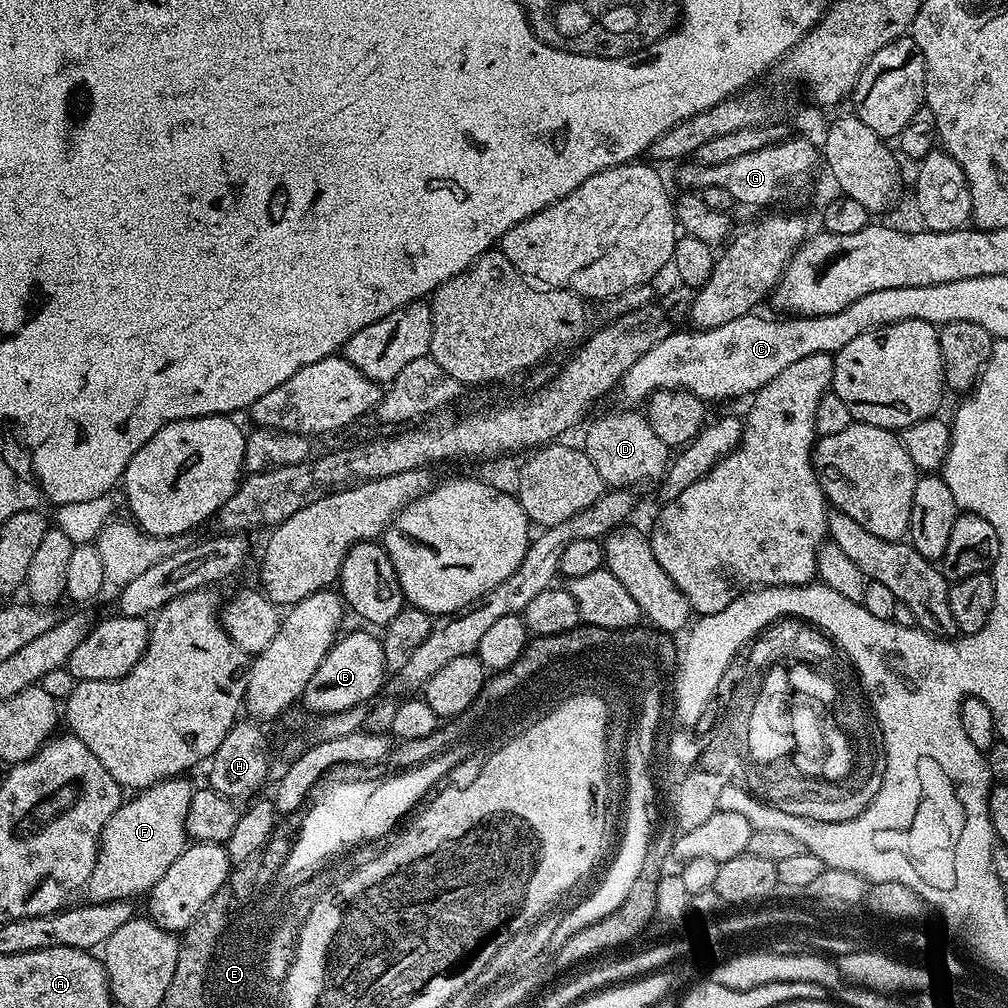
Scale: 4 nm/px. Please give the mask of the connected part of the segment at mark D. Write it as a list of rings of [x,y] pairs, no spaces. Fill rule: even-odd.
[[[628,410],[632,412],[612,412],[605,420],[596,420],[588,428],[588,433],[584,436],[584,444],[582,450],[590,458],[590,462],[594,462],[594,470],[598,470],[598,474],[603,478],[605,485],[612,488],[631,489],[632,484],[640,484],[643,480],[659,481],[667,472],[670,463],[670,450],[662,442],[662,438],[658,438],[658,434],[654,434],[654,430],[650,426],[647,415],[638,413],[636,410]]]

